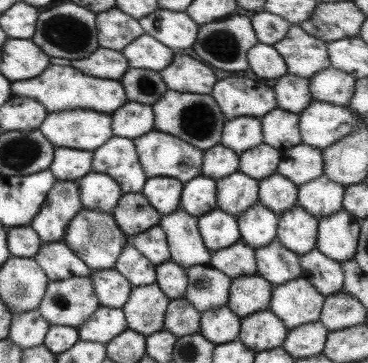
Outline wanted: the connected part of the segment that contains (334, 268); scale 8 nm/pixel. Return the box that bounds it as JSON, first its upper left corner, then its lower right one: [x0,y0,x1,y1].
[299,249,343,296]

